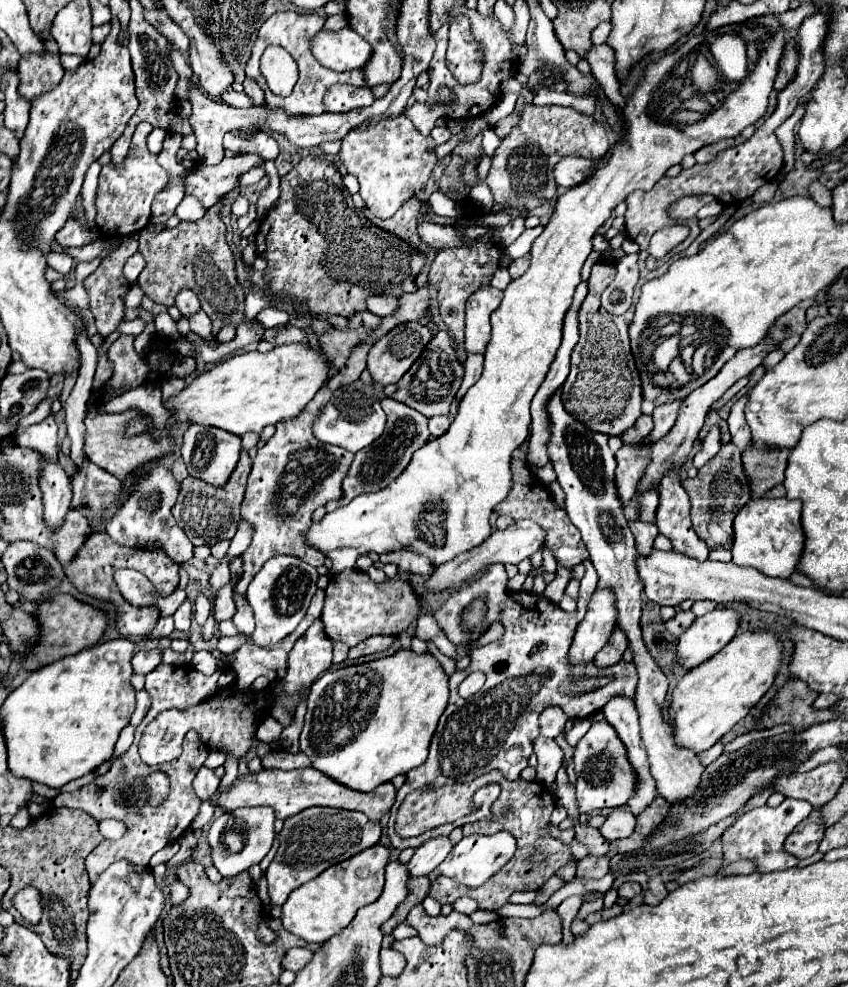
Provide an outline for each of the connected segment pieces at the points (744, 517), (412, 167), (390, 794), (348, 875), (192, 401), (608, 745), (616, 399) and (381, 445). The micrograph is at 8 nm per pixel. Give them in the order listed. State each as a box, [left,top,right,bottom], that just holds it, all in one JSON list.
[[733,499,805,579],[337,115,437,219],[211,767,395,821],[281,843,389,943],[165,343,331,437],[573,719,635,813],[561,250,663,435],[325,397,429,511]]

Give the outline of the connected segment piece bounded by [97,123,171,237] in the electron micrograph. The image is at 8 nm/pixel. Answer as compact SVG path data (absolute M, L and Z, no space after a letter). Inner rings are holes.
M139 123L127 157L121 165L105 165L99 175L99 189L97 189L97 227L105 237L125 237L139 233L147 227L151 219L151 203L159 191L163 191L171 177L169 173L157 163L157 155L147 149L147 135L151 133L149 123Z

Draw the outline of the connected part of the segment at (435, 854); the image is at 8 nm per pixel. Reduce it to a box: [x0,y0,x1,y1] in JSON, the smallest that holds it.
[409,837,451,877]

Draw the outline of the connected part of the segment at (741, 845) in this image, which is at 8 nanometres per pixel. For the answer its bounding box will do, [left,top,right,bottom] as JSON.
[723,801,813,873]

